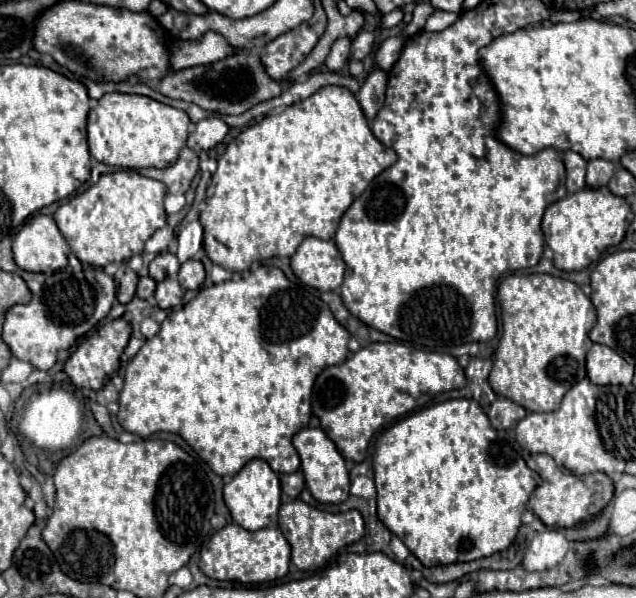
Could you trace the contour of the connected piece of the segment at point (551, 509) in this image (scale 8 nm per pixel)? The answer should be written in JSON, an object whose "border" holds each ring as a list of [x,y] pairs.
{"border":[[[547,454],[532,455],[526,460],[526,463],[543,480],[541,486],[535,488],[535,492],[531,494],[527,506],[549,528],[553,528],[553,526],[575,528],[581,522],[587,522],[595,514],[599,514],[609,504],[609,500],[613,498],[615,486],[613,486],[613,480],[607,474],[593,472],[593,474],[585,474],[585,476],[577,478],[577,476],[557,468],[553,458],[547,456]]]}

